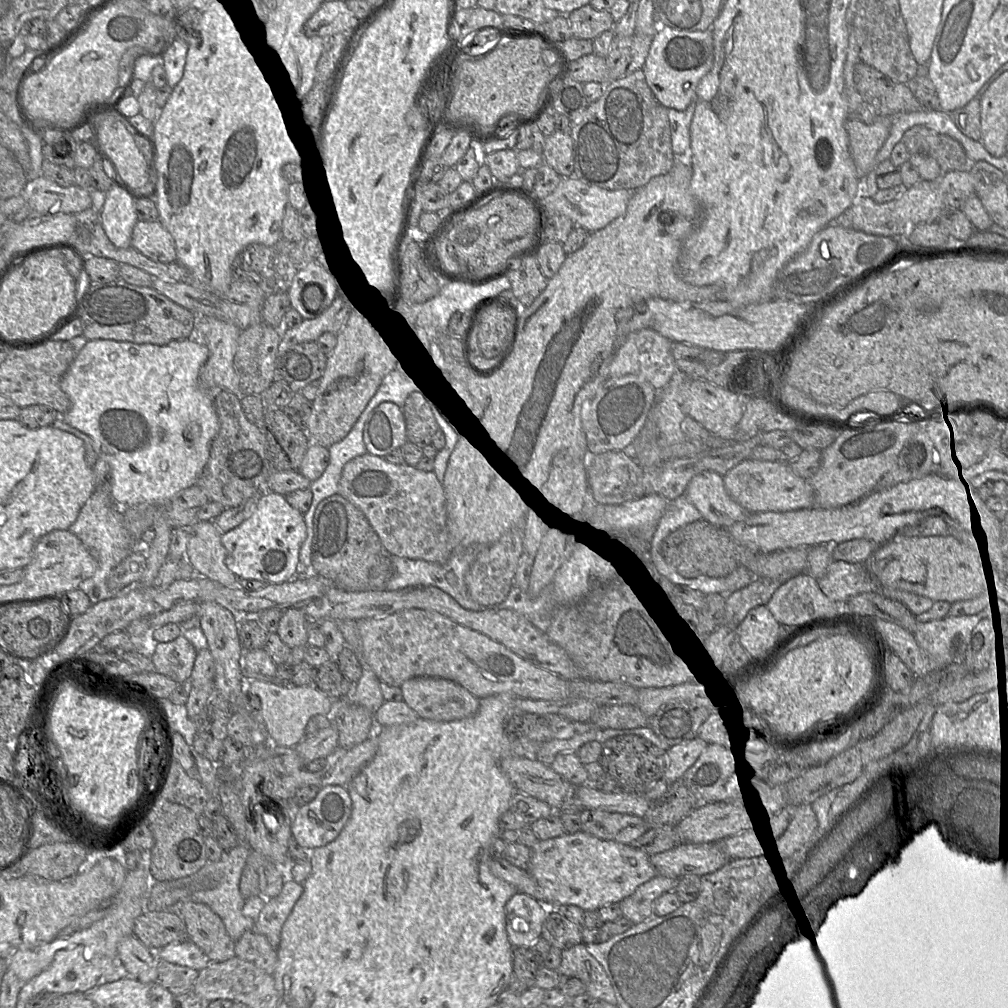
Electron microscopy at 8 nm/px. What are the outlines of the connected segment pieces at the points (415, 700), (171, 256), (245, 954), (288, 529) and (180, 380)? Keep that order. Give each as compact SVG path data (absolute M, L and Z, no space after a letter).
M415 677L401 685L403 701L414 710L420 718L450 722L473 716L479 707L479 699L461 685L447 679L436 677Z
M137 221L132 232L131 247L155 262L177 260L175 241L158 221Z
M255 931L245 932L236 942L235 942L235 956L253 963L255 966L263 970L268 975L272 975L277 963L277 949L273 948L268 942L264 935L258 934Z
M272 491L262 493L251 516L221 536L221 542L226 550L226 566L238 579L258 580L266 585L291 581L299 574L299 552L307 536L303 516L288 504L285 496Z
M197 338L176 340L166 345L88 340L63 375L60 386L70 399L71 407L60 417L88 435L98 457L109 464L110 494L120 507L165 503L181 490L196 485L219 431L214 392L202 388L199 381L208 355L207 346Z

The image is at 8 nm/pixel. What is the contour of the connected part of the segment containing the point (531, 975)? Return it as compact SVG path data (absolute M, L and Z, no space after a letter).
M513 947L513 969L508 989L517 995L536 986L536 977L540 964L536 961L530 948Z

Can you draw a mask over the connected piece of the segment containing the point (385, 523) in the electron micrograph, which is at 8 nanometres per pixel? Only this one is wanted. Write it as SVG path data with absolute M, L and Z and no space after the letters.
M368 452L347 462L342 470L338 494L354 504L367 518L384 548L398 557L444 564L452 553L447 528L447 508L442 484L434 471L421 472L407 464L393 465Z

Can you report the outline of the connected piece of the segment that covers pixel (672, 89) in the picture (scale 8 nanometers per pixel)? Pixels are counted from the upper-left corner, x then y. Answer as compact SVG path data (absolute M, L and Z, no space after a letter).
M658 26L642 71L646 83L656 99L667 108L682 111L691 104L693 96L696 94L697 85L711 70L713 60L711 29L687 31Z

